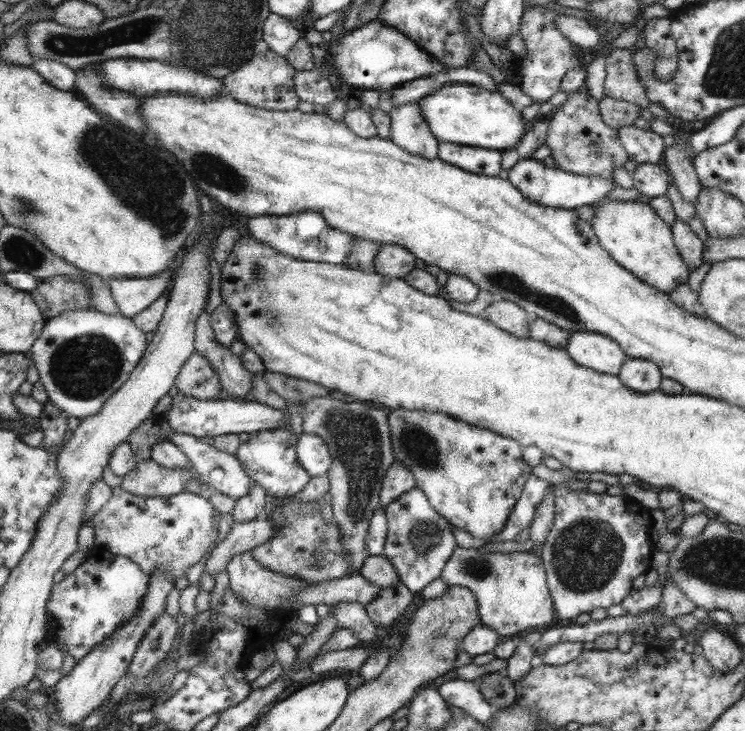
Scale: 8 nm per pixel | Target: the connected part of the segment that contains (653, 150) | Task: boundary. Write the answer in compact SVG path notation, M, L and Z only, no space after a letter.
M633 124L619 128L617 132L622 147L633 162L657 164L661 160L665 148L662 135L651 130L639 129Z

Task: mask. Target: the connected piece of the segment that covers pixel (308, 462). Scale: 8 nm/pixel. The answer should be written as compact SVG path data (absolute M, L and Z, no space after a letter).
M301 433L296 438L296 458L309 476L321 476L329 470L331 457L327 444L316 434Z

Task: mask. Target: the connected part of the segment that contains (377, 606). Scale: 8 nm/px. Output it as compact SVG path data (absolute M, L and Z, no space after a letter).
M399 582L379 590L377 597L366 602L364 609L370 621L380 627L391 626L395 618L405 612L411 604L412 593Z

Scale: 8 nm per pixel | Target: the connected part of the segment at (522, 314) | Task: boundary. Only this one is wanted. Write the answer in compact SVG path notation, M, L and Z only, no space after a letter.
M508 300L492 301L482 312L489 322L494 323L501 330L519 338L528 338L528 322L531 317L517 304Z

